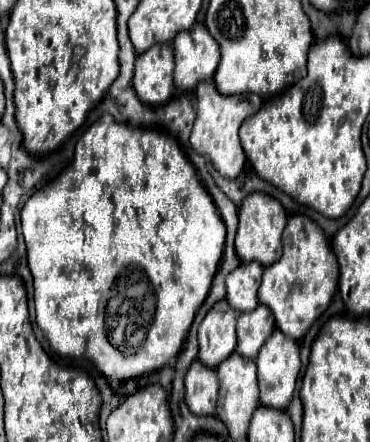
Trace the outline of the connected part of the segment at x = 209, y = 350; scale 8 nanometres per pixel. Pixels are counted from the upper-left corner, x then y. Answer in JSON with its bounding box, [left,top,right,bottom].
[198,300,238,368]

